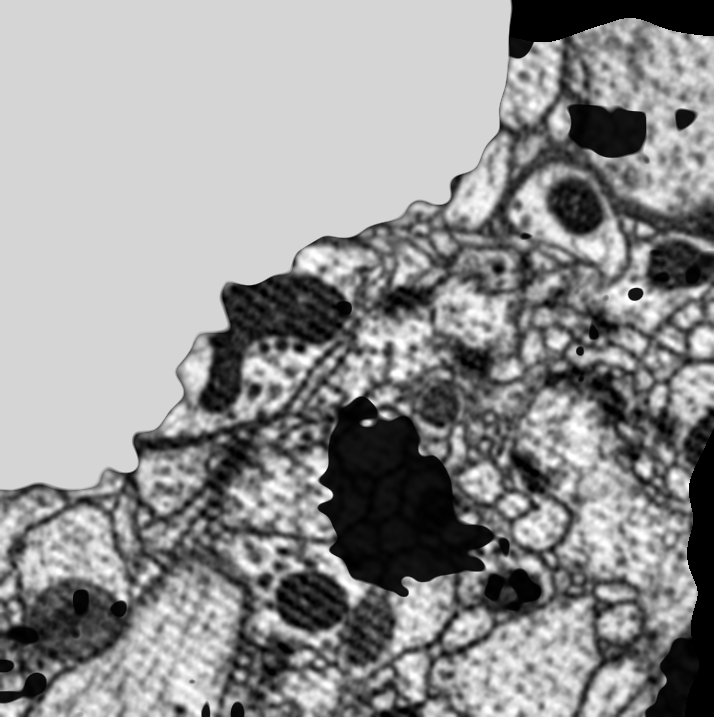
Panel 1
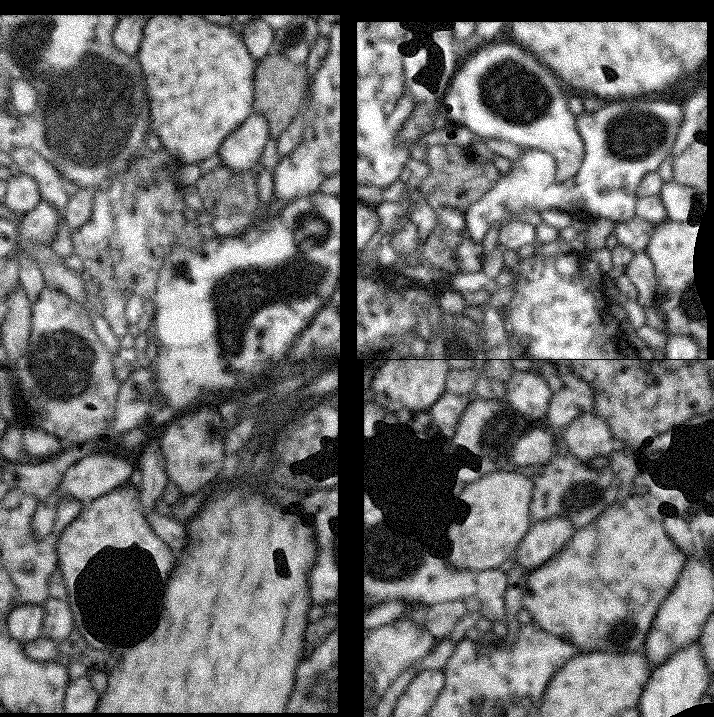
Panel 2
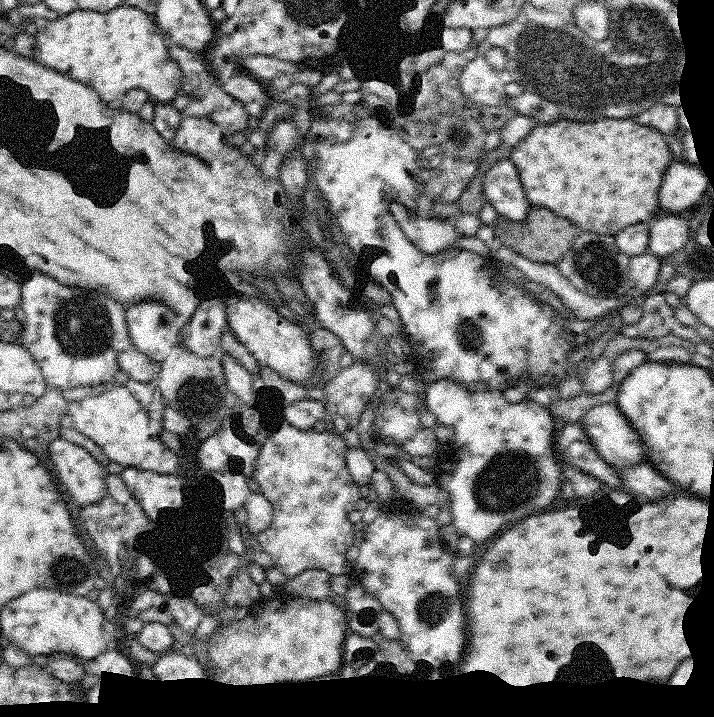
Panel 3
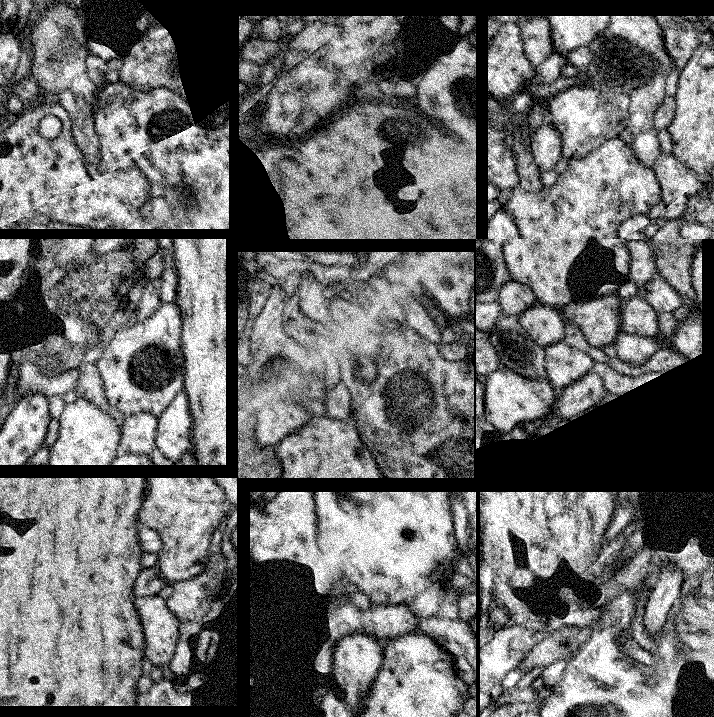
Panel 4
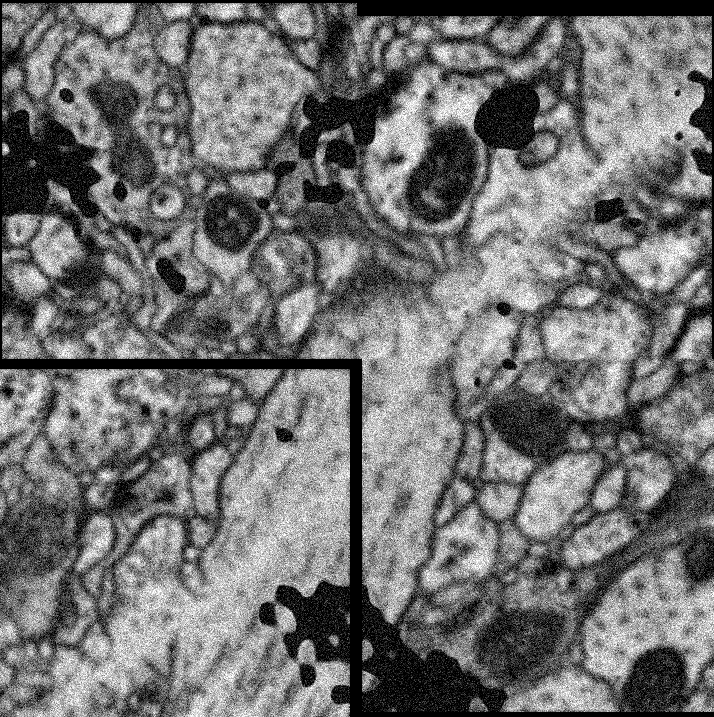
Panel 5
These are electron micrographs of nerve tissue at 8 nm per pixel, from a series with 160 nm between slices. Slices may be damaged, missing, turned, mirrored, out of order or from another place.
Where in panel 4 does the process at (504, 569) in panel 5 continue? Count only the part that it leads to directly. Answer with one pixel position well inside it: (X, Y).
(89, 386)

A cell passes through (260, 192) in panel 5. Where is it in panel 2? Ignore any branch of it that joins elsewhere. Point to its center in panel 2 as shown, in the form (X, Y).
(241, 152)

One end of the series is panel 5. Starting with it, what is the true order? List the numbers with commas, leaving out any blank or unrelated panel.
5, 4, 3, 2, 1

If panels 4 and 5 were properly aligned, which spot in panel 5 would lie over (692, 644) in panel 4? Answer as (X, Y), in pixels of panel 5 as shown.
(306, 236)

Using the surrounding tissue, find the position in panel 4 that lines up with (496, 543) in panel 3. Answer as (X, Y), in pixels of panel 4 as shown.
(413, 128)

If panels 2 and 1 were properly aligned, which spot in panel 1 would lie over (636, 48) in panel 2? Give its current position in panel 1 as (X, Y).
(692, 184)

